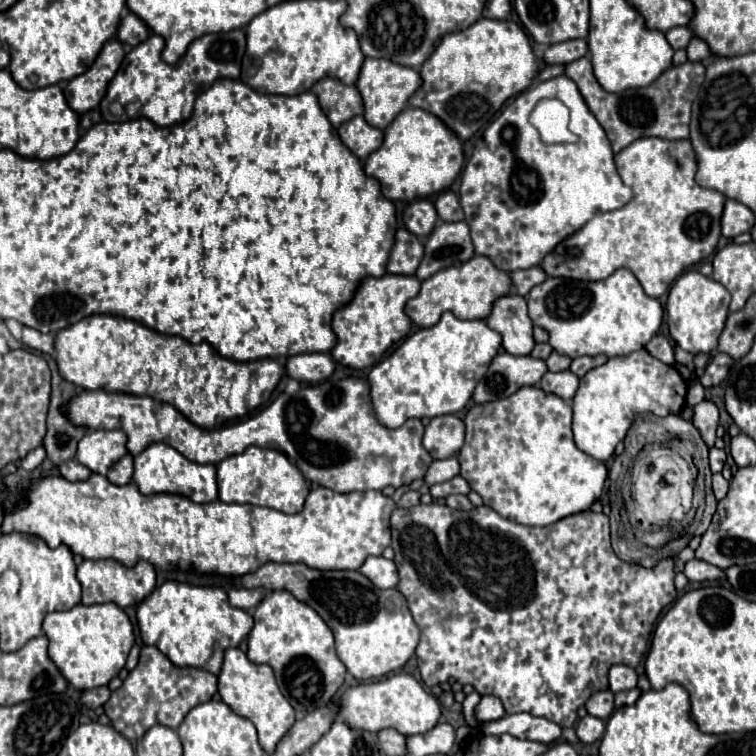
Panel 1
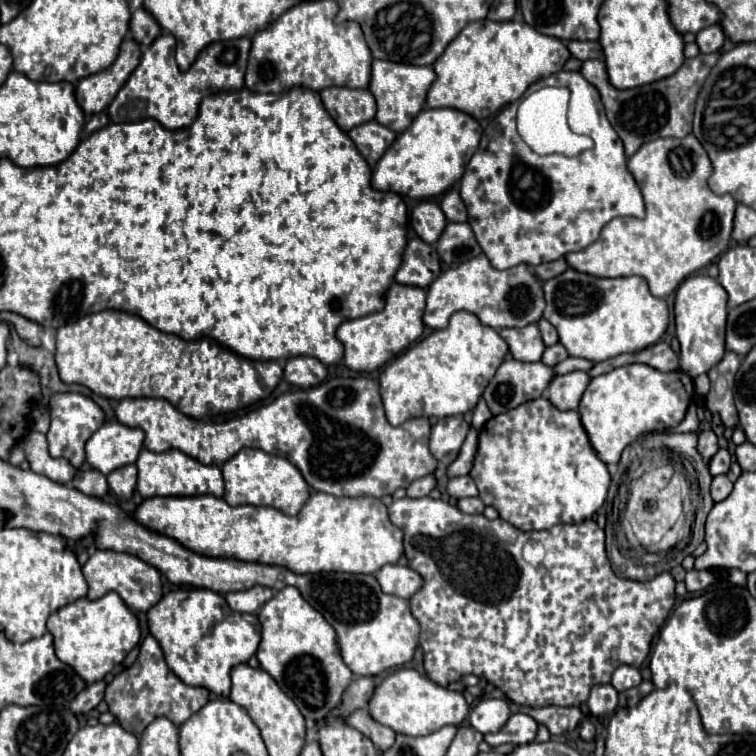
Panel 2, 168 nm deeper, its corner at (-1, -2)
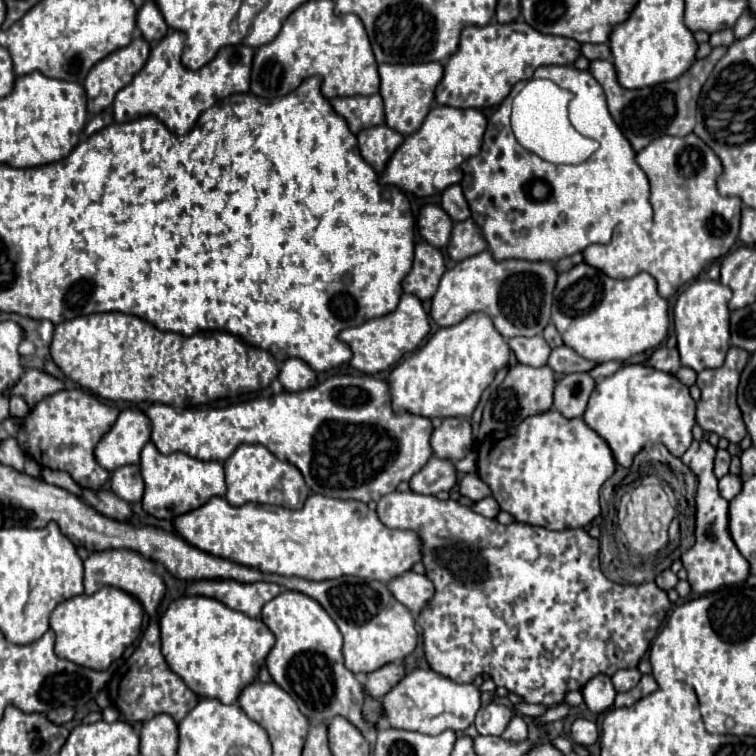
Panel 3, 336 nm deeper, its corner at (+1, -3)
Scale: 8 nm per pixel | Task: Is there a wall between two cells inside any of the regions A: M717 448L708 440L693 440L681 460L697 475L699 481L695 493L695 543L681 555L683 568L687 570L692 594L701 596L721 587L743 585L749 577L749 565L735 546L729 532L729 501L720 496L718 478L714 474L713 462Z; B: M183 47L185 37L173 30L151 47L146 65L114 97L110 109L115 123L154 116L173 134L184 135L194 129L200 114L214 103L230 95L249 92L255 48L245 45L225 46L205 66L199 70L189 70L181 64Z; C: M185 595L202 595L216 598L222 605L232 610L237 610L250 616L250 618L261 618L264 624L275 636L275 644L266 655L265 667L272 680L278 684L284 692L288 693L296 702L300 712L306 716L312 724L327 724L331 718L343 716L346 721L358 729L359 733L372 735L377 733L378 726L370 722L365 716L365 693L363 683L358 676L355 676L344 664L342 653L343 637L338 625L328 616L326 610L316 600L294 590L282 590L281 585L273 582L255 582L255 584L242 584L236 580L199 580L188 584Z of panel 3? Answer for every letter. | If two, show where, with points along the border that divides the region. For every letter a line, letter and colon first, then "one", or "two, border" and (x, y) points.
A: one
B: one
C: two, border (282, 590), (261, 608), (260, 617)

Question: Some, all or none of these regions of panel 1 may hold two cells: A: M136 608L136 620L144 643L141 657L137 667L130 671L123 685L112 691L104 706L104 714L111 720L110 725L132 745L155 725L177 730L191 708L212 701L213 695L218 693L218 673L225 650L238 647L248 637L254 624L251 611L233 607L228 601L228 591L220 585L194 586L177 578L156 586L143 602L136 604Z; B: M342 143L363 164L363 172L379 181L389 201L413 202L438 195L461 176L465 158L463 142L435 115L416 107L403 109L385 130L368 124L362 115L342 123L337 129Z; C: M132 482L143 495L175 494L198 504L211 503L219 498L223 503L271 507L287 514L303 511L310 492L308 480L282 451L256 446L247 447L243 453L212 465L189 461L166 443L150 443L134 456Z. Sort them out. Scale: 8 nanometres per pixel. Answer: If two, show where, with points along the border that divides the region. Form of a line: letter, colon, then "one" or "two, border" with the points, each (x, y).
A: two, border (144, 646), (156, 646), (178, 666), (204, 668), (217, 676)
B: two, border (384, 130), (382, 142), (362, 162)
C: two, border (216, 465), (215, 479), (218, 497)

